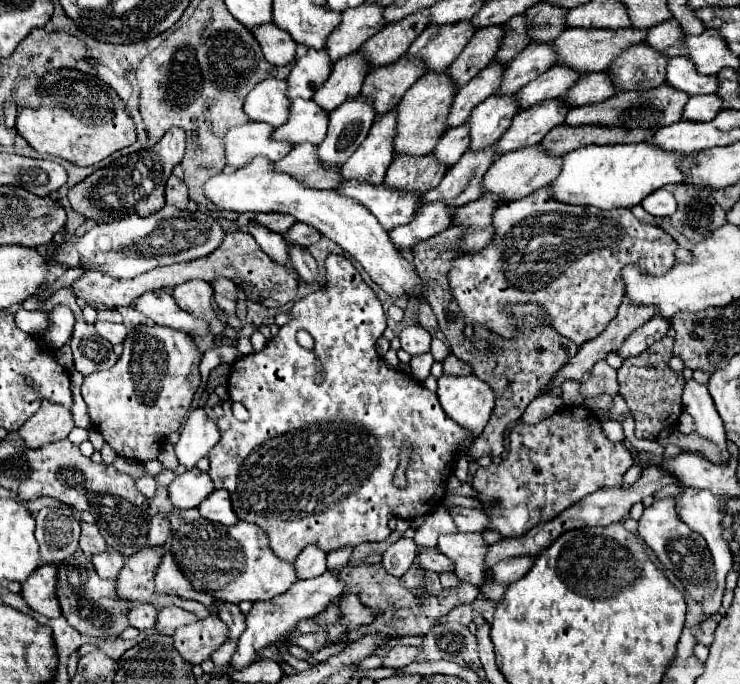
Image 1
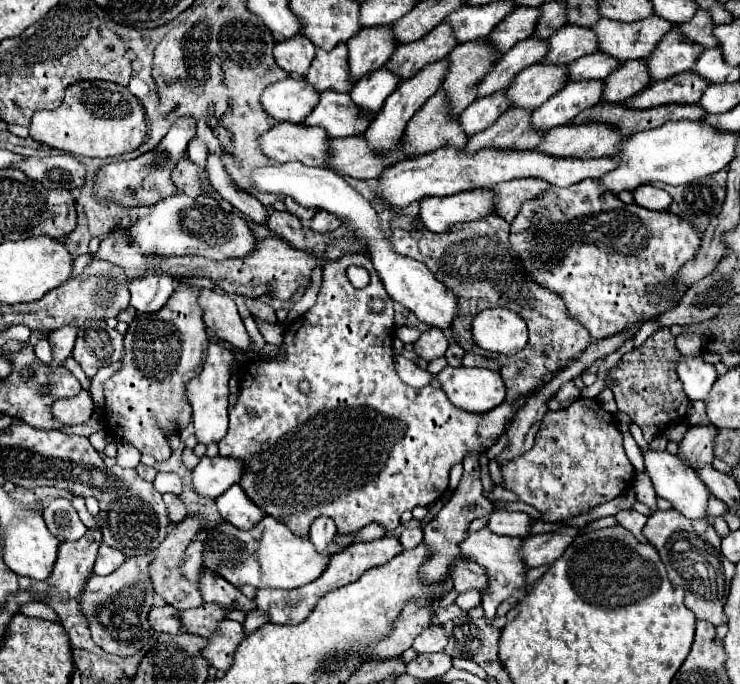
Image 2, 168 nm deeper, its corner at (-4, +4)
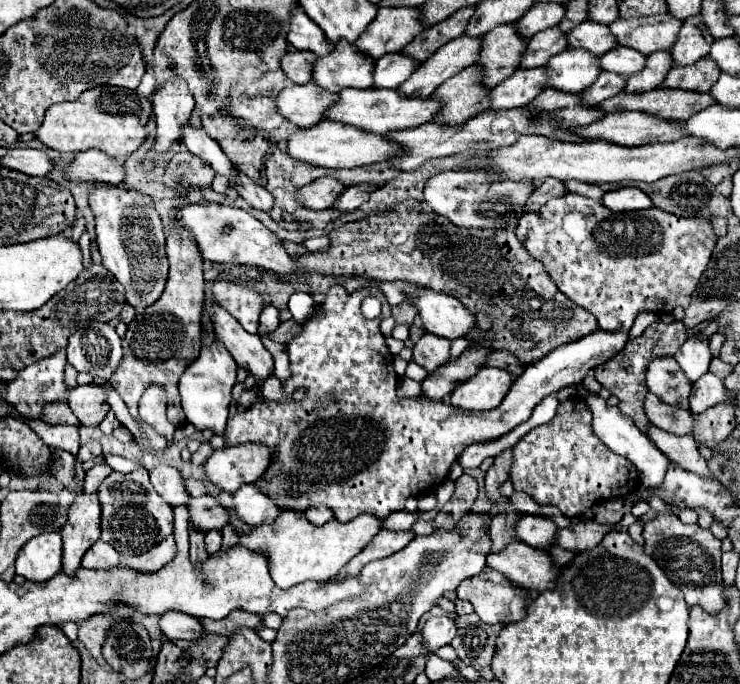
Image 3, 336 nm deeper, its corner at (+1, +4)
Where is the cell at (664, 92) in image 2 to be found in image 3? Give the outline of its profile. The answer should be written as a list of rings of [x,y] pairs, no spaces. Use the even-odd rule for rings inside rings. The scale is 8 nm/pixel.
[[[705,56],[689,66],[673,66],[663,86],[695,90],[695,92],[709,92],[713,82],[717,82],[719,74],[721,70],[717,70],[717,64]]]

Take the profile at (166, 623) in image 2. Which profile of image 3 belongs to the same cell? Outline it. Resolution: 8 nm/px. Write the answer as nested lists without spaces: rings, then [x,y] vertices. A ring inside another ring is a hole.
[[[167,612],[161,616],[159,620],[163,634],[169,640],[197,640],[201,634],[205,634],[201,630],[201,622],[189,614],[181,614],[181,612]]]

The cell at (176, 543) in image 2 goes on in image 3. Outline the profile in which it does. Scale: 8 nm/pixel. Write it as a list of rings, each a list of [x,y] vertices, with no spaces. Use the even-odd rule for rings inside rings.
[[[213,496],[191,498],[189,520],[193,522],[195,530],[199,530],[199,532],[221,530],[225,524],[229,524],[229,510],[225,506],[221,506]]]

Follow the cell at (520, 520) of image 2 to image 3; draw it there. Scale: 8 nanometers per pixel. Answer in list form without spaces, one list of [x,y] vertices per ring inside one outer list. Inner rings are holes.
[[[521,516],[515,524],[517,536],[535,548],[549,550],[553,546],[553,534],[557,534],[557,524],[547,516]]]

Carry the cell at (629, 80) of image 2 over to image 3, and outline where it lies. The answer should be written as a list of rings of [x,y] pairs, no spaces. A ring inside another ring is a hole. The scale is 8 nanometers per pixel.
[[[669,50],[653,52],[651,56],[647,56],[647,66],[641,72],[627,78],[625,92],[649,92],[653,88],[661,88],[671,68],[673,58],[669,58]]]

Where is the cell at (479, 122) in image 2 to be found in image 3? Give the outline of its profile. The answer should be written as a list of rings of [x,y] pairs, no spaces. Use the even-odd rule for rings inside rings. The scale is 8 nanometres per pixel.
[[[519,68],[511,78],[503,80],[491,90],[491,110],[525,106],[533,102],[533,98],[537,98],[537,94],[545,88],[545,68]]]

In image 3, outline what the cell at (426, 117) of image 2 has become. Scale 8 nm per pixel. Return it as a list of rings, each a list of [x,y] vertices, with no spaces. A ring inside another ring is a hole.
[[[473,66],[451,76],[433,96],[443,102],[441,114],[435,116],[435,122],[441,124],[461,124],[489,108],[489,90],[481,86],[481,78],[477,78]]]

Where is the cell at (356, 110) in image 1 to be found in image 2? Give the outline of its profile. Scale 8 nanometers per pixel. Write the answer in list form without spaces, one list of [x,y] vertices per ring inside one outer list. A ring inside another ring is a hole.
[[[382,68],[366,74],[366,78],[356,82],[356,86],[350,90],[350,98],[362,114],[374,118],[380,112],[384,100],[394,92],[398,84],[400,80],[390,70]]]

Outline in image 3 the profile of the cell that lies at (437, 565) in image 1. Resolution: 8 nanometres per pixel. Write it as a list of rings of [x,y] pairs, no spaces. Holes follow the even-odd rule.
[[[483,570],[479,576],[467,578],[459,584],[457,596],[473,604],[479,618],[487,624],[509,624],[525,618],[527,592],[519,586],[513,586],[497,570]],[[513,596],[513,610],[511,610]],[[513,614],[513,618],[509,618]]]

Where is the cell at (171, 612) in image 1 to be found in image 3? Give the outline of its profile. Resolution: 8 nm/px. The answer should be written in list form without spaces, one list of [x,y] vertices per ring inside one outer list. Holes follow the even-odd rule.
[[[233,610],[223,620],[201,618],[201,622],[203,622],[205,632],[223,634],[223,636],[233,634],[233,630],[239,630],[239,628],[251,628],[251,630],[261,630],[263,628],[263,618],[257,616],[257,614],[249,614],[245,610]]]

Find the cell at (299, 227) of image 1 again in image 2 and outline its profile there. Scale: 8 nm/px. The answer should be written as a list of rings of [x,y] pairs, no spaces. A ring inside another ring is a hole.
[[[316,212],[316,216],[308,222],[308,228],[314,230],[314,232],[320,232],[320,234],[326,234],[326,232],[332,232],[340,226],[340,220],[332,214],[326,214],[326,212]]]

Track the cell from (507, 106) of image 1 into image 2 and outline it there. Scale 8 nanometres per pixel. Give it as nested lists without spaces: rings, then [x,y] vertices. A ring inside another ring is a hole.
[[[532,64],[504,88],[504,96],[508,98],[510,108],[532,112],[534,108],[542,106],[546,98],[556,94],[566,84],[566,80],[564,66]]]

